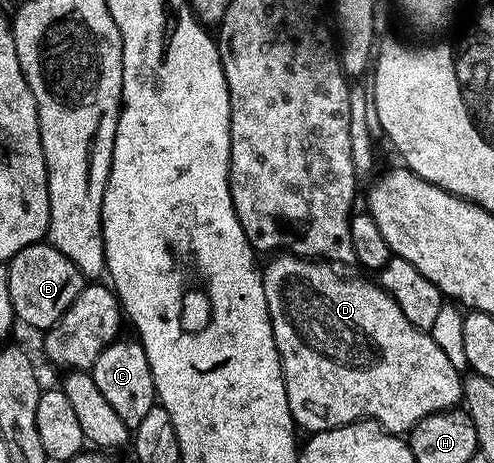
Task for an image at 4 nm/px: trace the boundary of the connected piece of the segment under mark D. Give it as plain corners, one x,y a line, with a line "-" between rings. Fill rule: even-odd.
279,254
268,260
271,261
267,268
265,264
262,269
265,302
275,345
283,361
289,410
300,429
308,428
308,433
314,434
368,420
392,434
407,434
421,418
454,409
462,401
461,372
449,362
430,331
413,326
378,283
346,280
335,273
338,271
330,263
301,256
-
367,340
375,347
375,357
368,364

